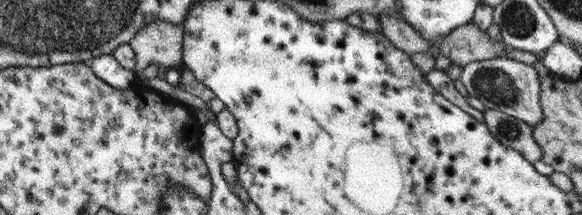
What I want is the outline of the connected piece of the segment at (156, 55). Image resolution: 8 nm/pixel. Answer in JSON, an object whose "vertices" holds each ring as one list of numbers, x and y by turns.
{"vertices":[[156,19,144,23,144,28,136,32,129,45,135,52,133,74,144,70,150,64,161,64,169,69,182,69,182,44,184,30,182,25]]}

